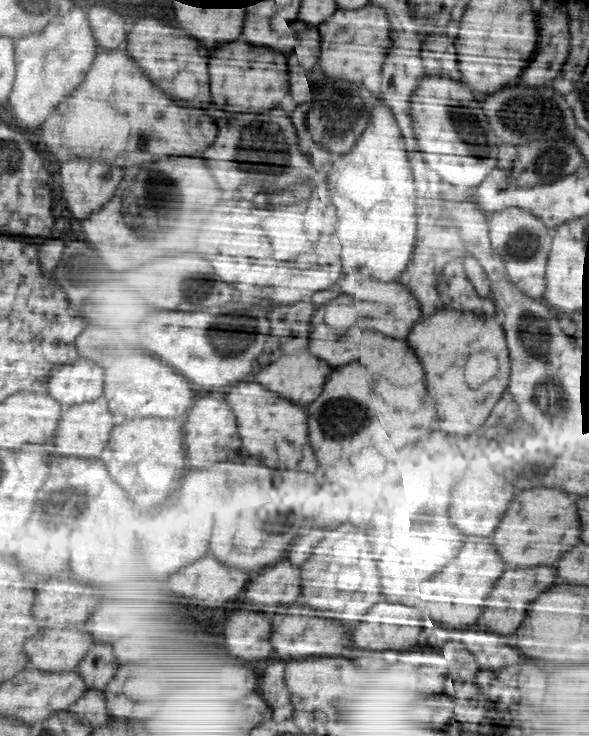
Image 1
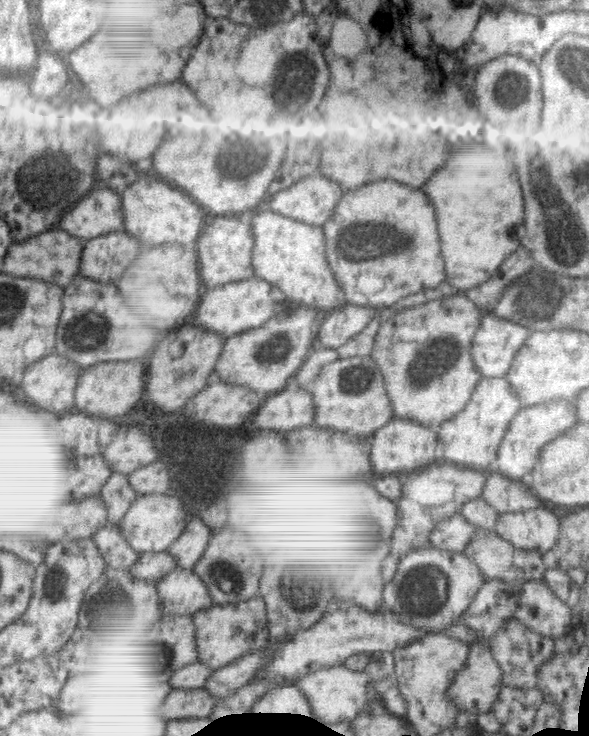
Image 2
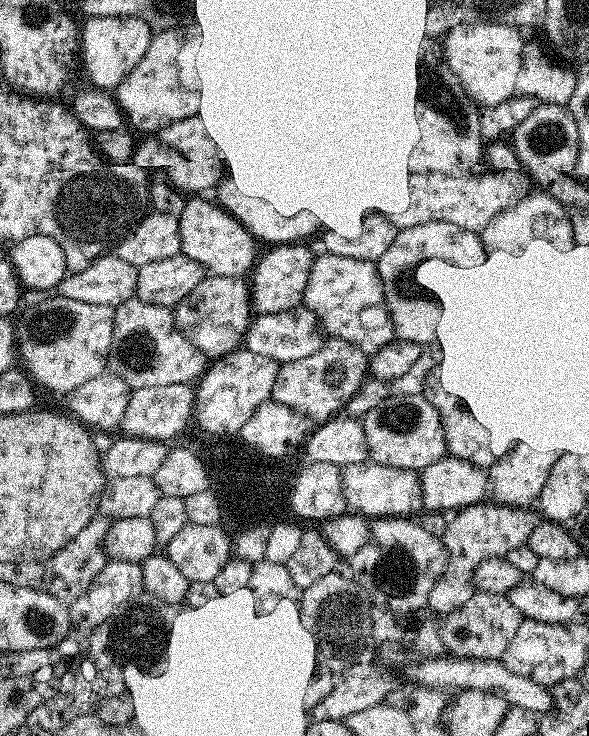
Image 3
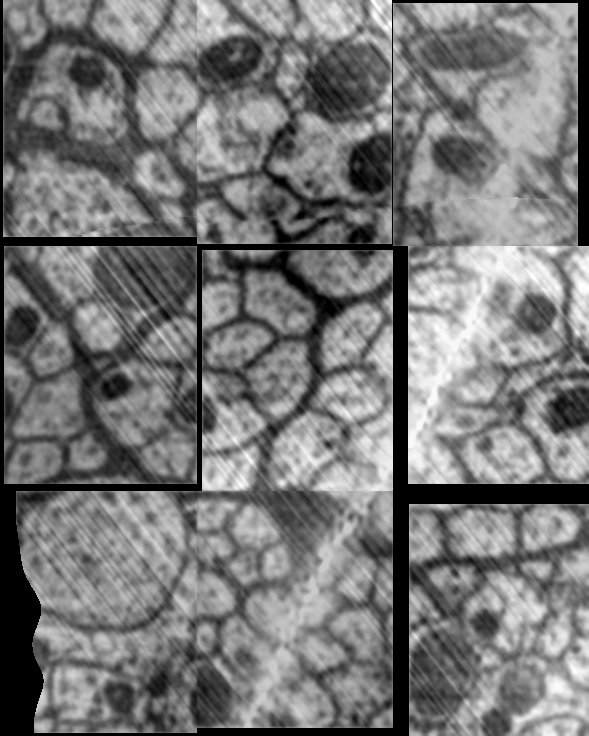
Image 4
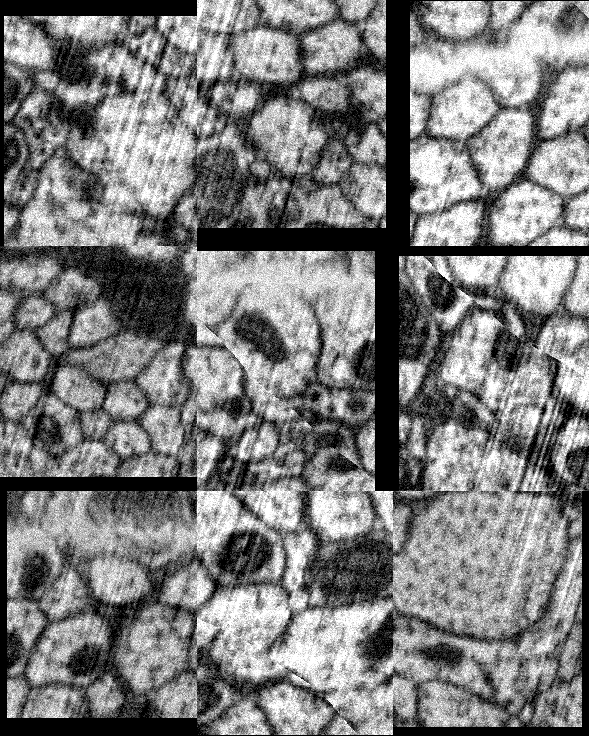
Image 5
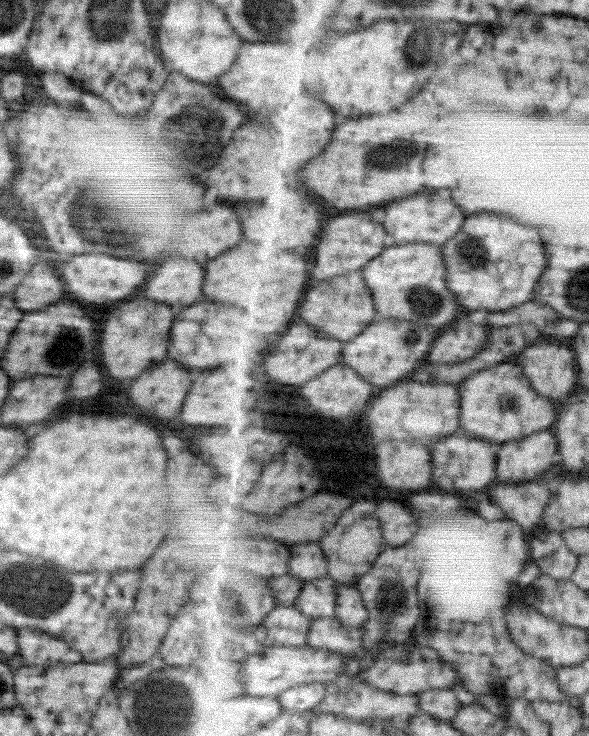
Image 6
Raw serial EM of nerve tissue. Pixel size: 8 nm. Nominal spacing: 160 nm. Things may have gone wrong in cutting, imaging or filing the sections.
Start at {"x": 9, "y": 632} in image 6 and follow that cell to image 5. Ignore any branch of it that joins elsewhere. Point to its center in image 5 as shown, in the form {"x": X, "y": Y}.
{"x": 403, "y": 695}

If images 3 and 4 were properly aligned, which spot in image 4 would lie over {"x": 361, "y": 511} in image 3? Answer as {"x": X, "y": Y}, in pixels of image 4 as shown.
{"x": 444, "y": 563}

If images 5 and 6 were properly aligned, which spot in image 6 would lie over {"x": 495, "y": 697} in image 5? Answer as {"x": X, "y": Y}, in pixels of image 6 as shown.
{"x": 83, "y": 634}

